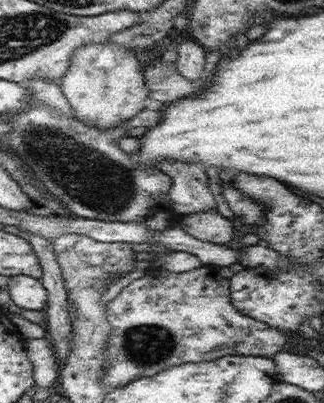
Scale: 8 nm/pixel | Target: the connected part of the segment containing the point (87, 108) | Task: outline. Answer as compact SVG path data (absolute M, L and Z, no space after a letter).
M110 41L91 43L72 52L69 66L58 83L79 122L97 126L99 132L113 130L124 120L139 114L145 106L143 102L149 97L141 66L134 48L128 49Z

